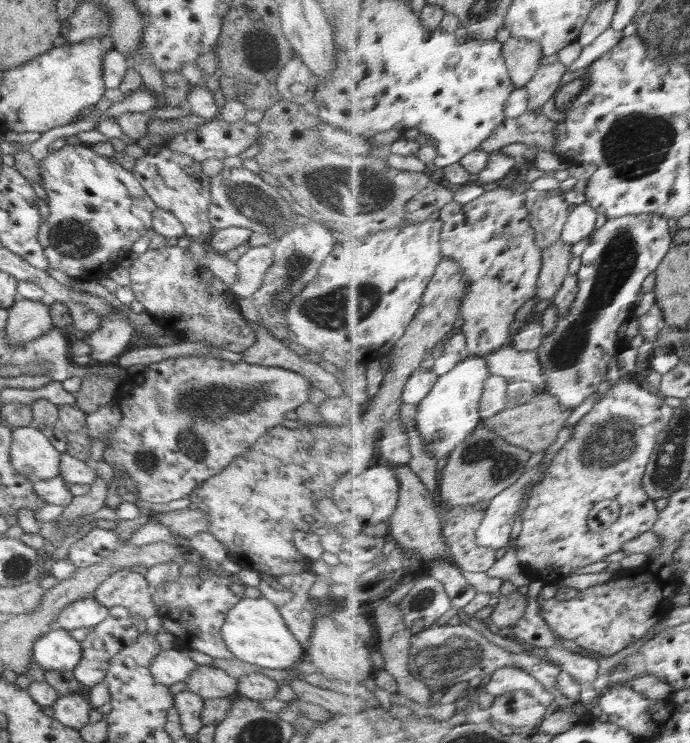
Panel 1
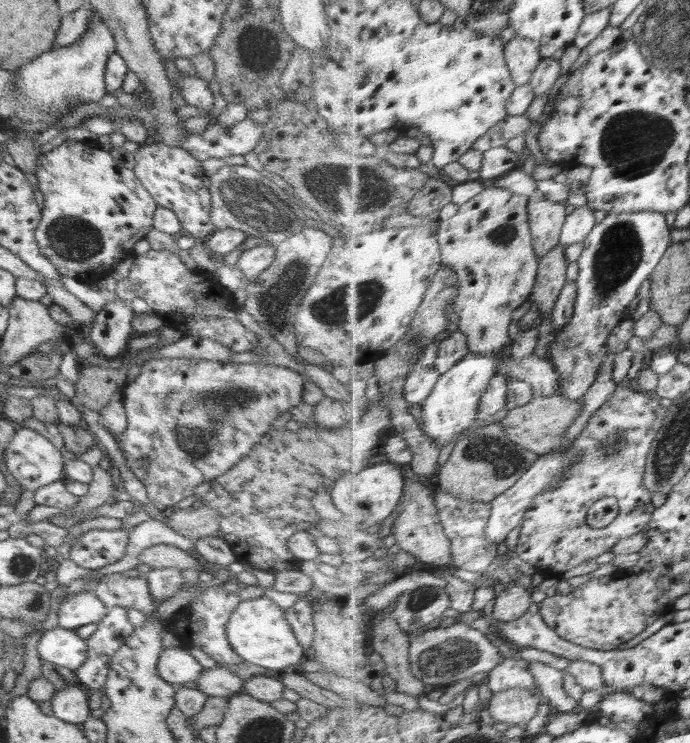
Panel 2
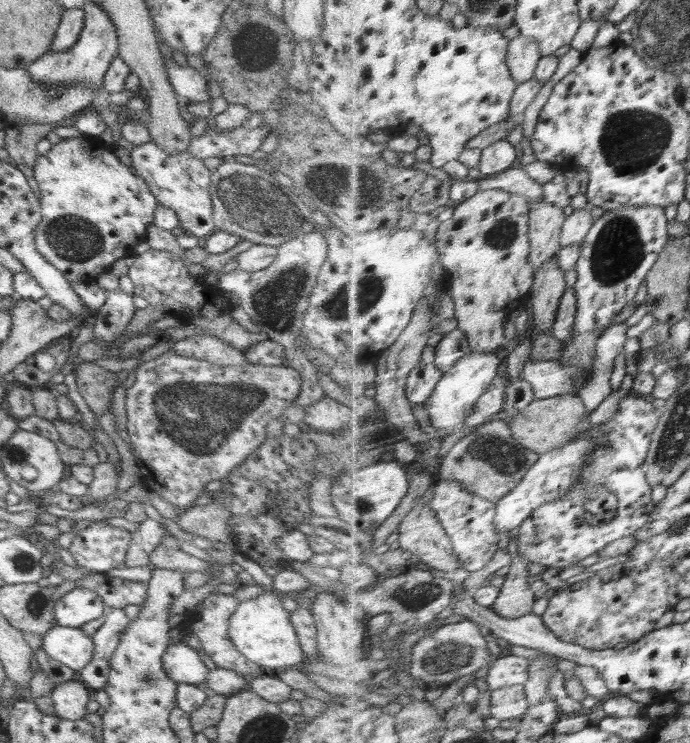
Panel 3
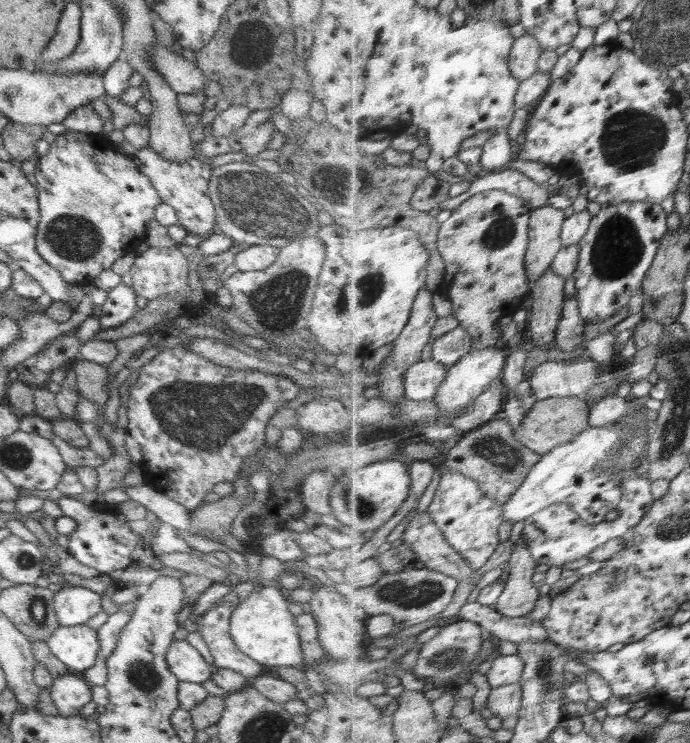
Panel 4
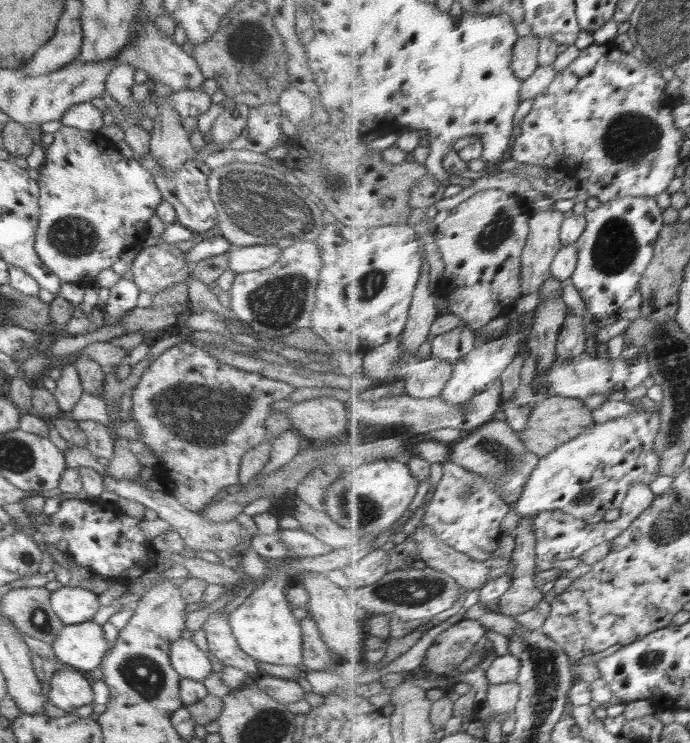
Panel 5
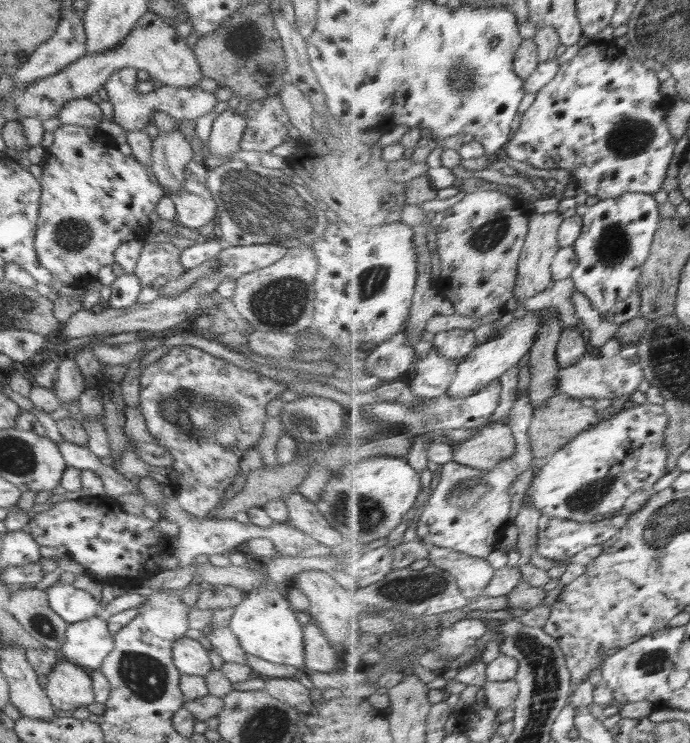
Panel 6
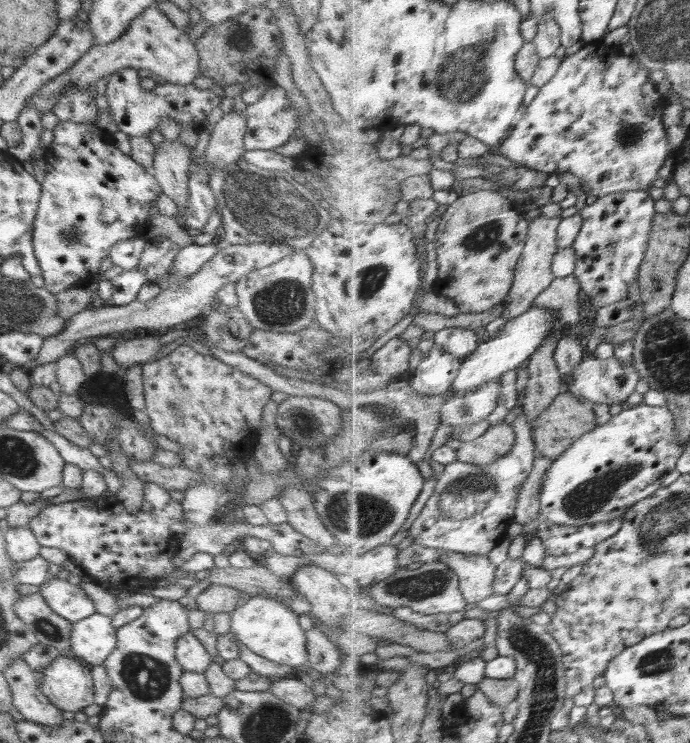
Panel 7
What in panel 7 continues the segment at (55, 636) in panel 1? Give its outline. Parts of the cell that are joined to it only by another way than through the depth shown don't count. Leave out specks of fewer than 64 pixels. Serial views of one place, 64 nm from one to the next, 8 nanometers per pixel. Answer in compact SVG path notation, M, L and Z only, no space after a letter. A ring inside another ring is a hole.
M96 613L73 622L70 642L72 656L90 667L102 665L117 645L112 619Z

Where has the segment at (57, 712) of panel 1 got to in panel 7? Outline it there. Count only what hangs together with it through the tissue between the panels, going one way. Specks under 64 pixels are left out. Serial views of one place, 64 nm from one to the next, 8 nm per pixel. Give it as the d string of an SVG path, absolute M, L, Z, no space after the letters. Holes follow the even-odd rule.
M58 655L42 672L39 690L61 711L79 712L95 703L91 667L74 656Z

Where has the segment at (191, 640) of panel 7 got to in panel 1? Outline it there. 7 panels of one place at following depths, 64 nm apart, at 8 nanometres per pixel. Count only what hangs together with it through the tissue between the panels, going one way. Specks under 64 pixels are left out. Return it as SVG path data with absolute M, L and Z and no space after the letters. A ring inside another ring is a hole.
M176 647L159 651L150 665L150 672L155 681L172 686L176 682L184 682L197 665L183 650Z

